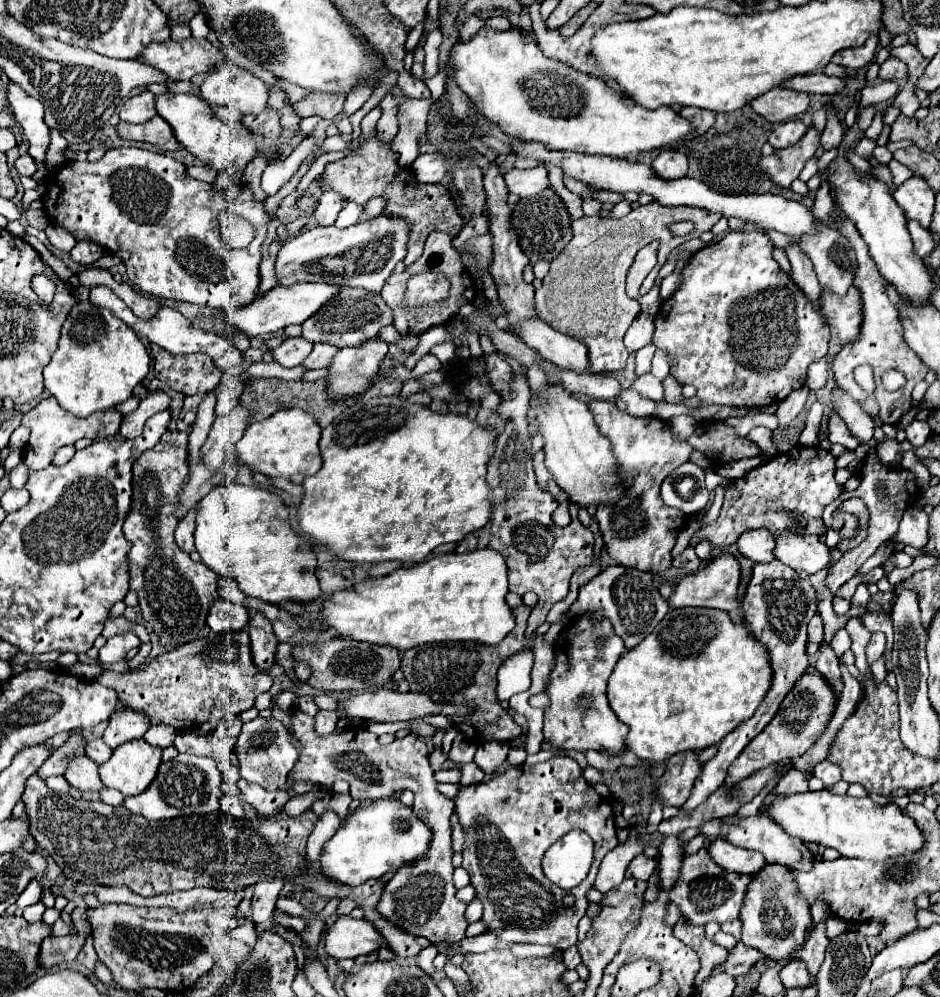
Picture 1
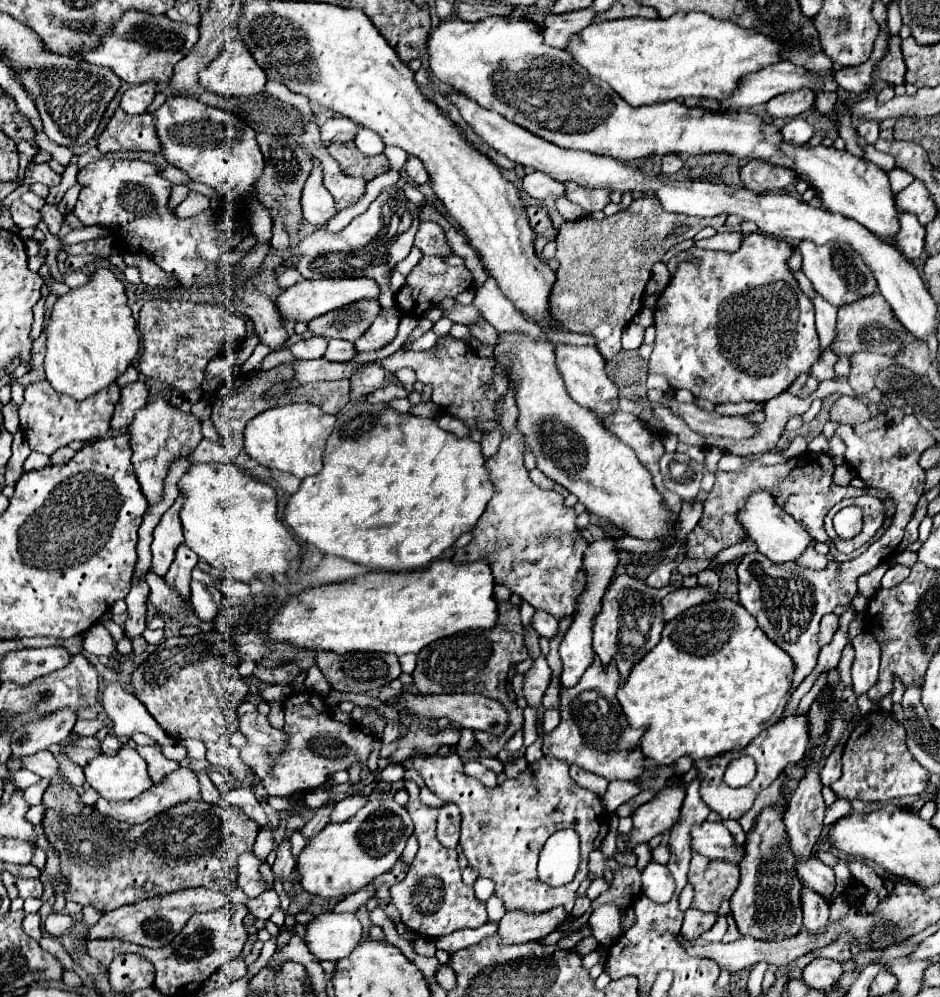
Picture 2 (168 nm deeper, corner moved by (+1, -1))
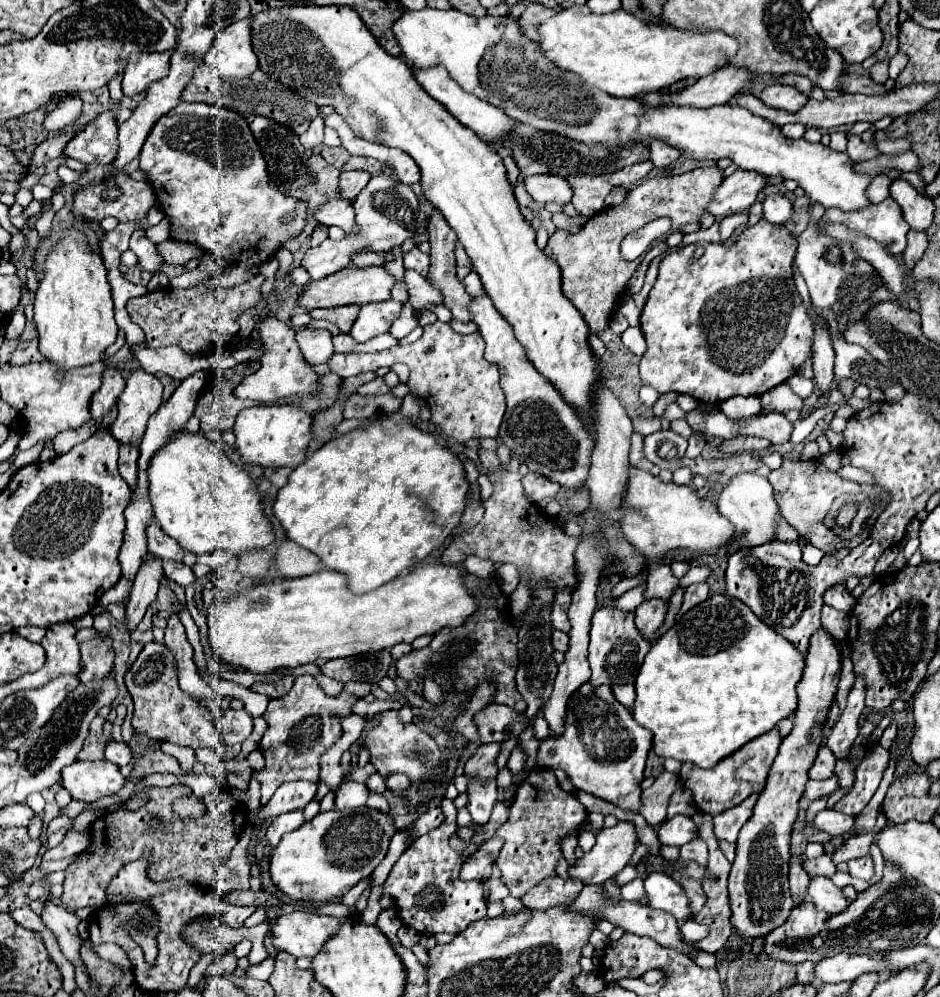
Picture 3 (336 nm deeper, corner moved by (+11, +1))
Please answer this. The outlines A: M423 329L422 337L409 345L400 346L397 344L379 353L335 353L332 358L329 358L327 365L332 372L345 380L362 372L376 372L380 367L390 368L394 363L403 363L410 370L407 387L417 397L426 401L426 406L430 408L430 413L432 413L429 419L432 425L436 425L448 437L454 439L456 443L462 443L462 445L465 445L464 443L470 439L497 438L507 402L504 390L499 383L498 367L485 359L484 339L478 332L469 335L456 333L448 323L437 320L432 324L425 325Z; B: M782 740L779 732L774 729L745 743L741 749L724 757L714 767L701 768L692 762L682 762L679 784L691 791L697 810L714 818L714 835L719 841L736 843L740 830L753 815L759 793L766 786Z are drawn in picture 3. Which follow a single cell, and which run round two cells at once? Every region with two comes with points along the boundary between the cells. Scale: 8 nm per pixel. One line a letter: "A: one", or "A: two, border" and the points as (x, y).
A: one
B: two, border (758, 794), (752, 792), (738, 804), (719, 812), (713, 817)

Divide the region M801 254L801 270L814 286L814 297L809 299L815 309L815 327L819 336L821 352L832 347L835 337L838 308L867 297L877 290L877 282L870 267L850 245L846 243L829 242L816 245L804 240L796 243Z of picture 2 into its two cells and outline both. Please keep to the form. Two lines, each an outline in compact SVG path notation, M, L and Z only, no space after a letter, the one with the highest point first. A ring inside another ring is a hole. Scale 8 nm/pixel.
M804 240L796 243L796 246L801 254L801 270L811 281L813 289L836 308L876 292L877 282L872 270L850 245L836 242L816 245Z
M816 292L809 299L815 309L815 327L819 336L821 352L832 347L835 337L838 308Z

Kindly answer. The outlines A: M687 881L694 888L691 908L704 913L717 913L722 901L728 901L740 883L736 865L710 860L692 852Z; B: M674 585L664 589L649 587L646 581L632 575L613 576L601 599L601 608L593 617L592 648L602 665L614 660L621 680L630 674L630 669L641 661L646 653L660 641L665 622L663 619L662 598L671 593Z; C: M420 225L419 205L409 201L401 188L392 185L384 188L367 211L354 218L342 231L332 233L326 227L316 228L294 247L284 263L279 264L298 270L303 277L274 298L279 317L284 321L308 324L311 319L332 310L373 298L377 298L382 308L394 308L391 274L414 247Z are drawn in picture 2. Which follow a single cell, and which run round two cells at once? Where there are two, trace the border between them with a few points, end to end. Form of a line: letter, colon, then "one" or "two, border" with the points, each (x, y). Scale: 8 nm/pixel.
A: one
B: one
C: two, border (303, 280), (366, 276), (376, 283), (380, 291), (378, 297)

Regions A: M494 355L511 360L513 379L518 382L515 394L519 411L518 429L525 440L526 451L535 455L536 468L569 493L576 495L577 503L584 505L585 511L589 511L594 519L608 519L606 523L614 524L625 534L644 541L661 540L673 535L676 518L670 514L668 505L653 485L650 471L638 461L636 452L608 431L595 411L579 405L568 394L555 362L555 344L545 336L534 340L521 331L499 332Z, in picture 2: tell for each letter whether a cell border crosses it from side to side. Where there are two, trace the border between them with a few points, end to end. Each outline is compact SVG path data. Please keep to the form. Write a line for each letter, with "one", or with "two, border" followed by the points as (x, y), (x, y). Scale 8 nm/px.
A: one

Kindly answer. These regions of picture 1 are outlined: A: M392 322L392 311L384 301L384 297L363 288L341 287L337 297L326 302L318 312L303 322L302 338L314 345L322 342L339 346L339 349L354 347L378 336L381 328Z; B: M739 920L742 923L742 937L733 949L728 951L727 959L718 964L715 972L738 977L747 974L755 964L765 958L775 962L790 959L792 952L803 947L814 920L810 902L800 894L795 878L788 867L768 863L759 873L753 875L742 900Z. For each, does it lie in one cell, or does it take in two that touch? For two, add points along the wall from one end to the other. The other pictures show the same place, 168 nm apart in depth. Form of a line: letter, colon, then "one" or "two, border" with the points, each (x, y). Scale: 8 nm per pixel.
A: one
B: two, border (740, 940), (758, 949), (767, 957)

